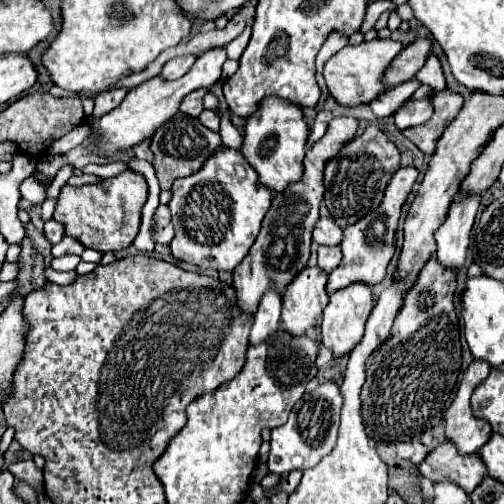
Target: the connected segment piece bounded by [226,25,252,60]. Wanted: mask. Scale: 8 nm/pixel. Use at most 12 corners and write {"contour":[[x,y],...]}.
{"contour":[[251,26],[226,46],[227,57],[239,60],[251,38]]}

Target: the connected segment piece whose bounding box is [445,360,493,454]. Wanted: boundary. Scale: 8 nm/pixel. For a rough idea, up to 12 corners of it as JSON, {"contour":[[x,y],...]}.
{"contour":[[475,360],[445,412],[445,438],[475,454],[491,426],[471,412],[471,394],[491,366]]}

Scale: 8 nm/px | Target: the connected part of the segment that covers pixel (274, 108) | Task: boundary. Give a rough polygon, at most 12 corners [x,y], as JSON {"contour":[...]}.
{"contour":[[267,98],[245,118],[241,152],[283,192],[303,176],[303,110]]}

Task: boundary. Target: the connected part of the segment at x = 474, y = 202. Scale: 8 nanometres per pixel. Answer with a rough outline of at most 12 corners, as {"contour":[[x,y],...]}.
{"contour":[[479,194],[451,204],[435,232],[443,266],[463,266],[471,242]]}

